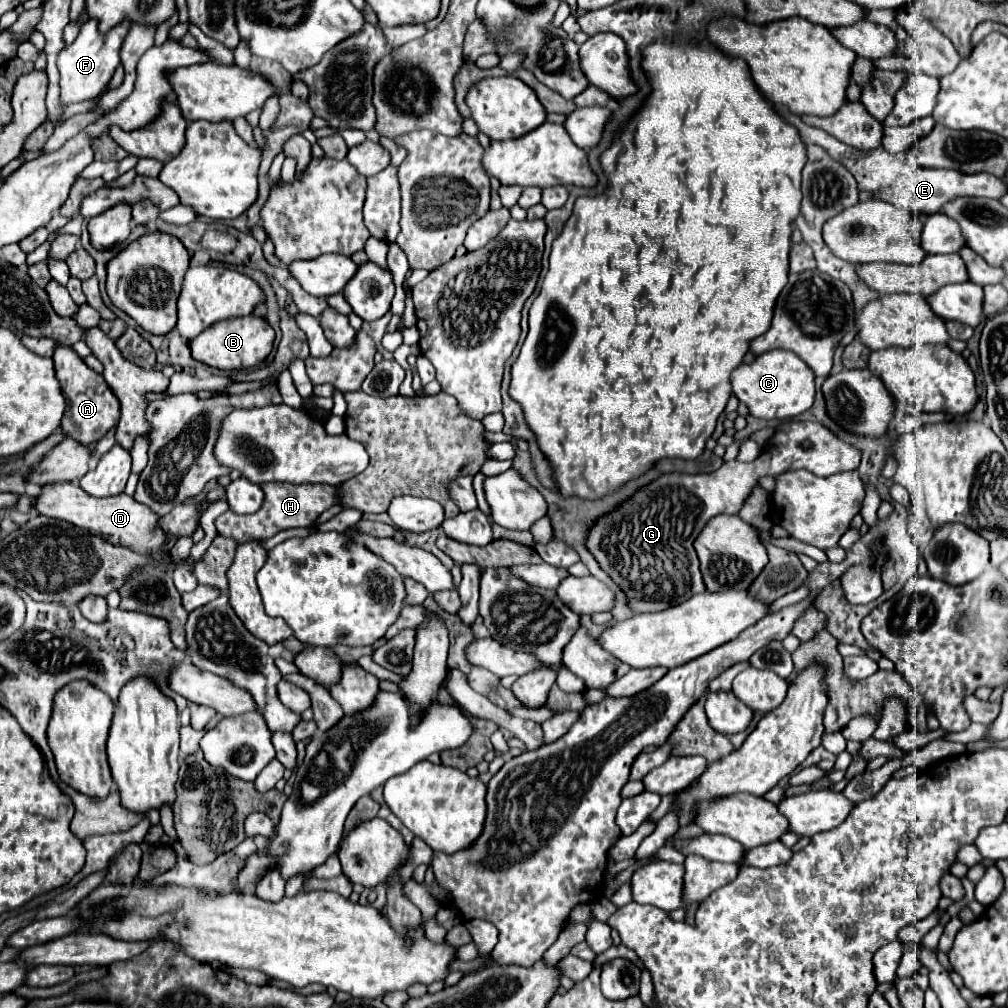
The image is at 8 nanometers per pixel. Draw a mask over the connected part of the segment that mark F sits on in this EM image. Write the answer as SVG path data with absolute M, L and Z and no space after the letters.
M95 19L81 25L79 37L71 45L67 45L59 53L59 59L57 59L57 67L61 73L61 103L63 105L77 103L83 99L93 99L107 87L107 83L113 77L113 71L121 63L119 47L123 45L123 39L127 37L127 31L131 25L133 25L131 19L125 19L123 23L107 31L107 35L99 31L99 25L95 23Z

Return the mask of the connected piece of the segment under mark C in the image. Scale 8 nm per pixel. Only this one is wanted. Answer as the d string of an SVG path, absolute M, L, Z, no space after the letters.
M773 349L765 355L757 357L751 365L739 365L731 375L733 393L739 401L743 401L749 409L749 413L757 419L779 419L789 421L807 409L811 409L815 401L815 383L813 383L813 371L805 365L805 361L799 359L799 355L785 351L785 349Z

